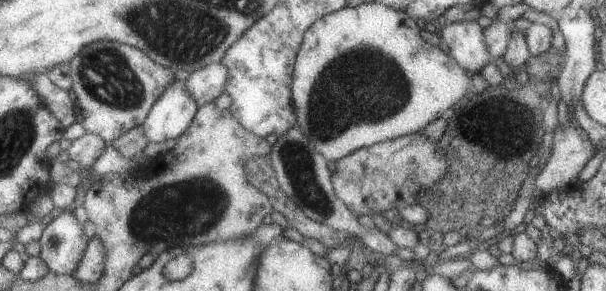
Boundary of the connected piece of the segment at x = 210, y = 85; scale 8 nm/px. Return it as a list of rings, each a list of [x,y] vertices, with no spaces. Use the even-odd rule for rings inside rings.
[[[222,61],[191,73],[186,83],[192,95],[196,95],[196,99],[200,101],[200,106],[204,107],[228,91],[228,81],[230,81],[230,69]]]

